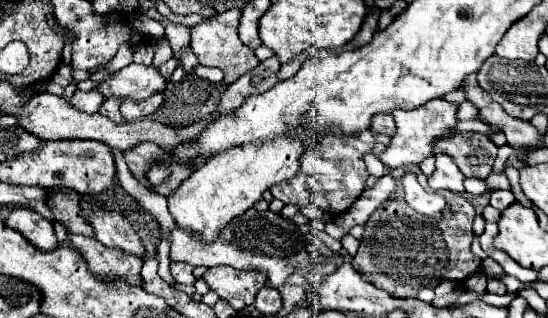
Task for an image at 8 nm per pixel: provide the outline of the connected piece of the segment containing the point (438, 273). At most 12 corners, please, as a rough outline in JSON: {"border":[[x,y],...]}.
{"border":[[401,194],[367,220],[353,266],[395,298],[411,278],[467,280],[477,212],[441,220]]}

